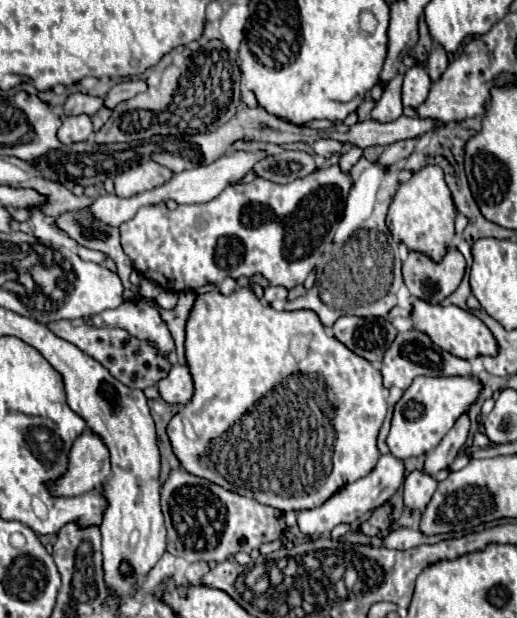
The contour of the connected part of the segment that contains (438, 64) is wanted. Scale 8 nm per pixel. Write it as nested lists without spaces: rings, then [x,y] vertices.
[[[434,46],[432,52],[430,52],[430,58],[428,58],[428,74],[430,74],[430,80],[436,82],[442,74],[444,74],[444,68],[448,66],[448,54],[444,52],[442,46]]]

